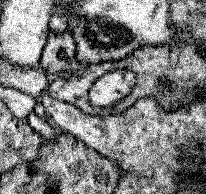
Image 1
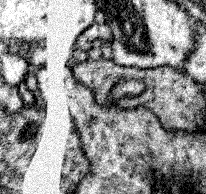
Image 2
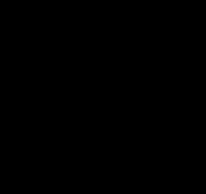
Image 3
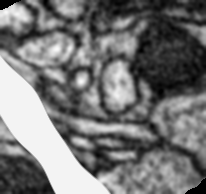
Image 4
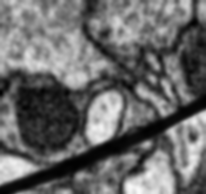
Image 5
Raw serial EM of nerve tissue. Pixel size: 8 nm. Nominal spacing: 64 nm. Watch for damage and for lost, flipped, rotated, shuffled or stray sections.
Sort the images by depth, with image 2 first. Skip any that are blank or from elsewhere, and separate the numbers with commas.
2, 1, 5, 4

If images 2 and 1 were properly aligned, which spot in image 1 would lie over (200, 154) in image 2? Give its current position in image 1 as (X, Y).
(196, 116)

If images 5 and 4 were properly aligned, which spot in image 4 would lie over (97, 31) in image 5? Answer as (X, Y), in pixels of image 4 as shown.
(166, 153)

